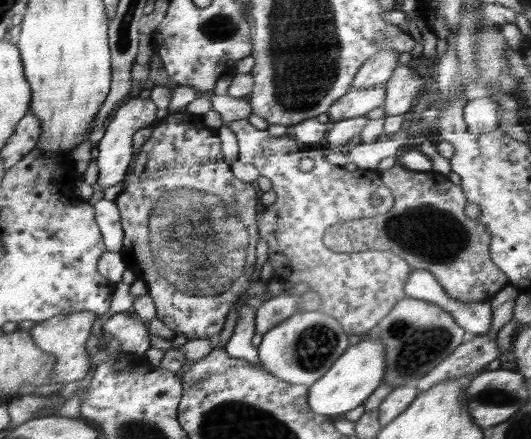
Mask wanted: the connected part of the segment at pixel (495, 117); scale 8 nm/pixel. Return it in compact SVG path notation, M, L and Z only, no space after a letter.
M492 97L468 100L464 106L464 121L474 132L495 131L501 120L501 106Z

